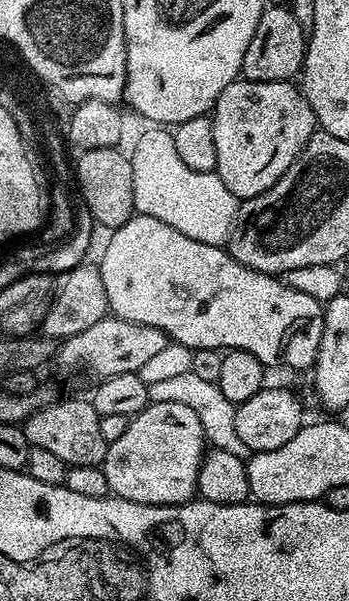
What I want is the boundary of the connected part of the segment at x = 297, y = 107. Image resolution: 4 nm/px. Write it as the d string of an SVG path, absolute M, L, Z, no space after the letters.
M238 80L227 84L213 105L211 117L215 128L215 173L239 200L267 192L291 168L318 129L311 104L292 81Z

